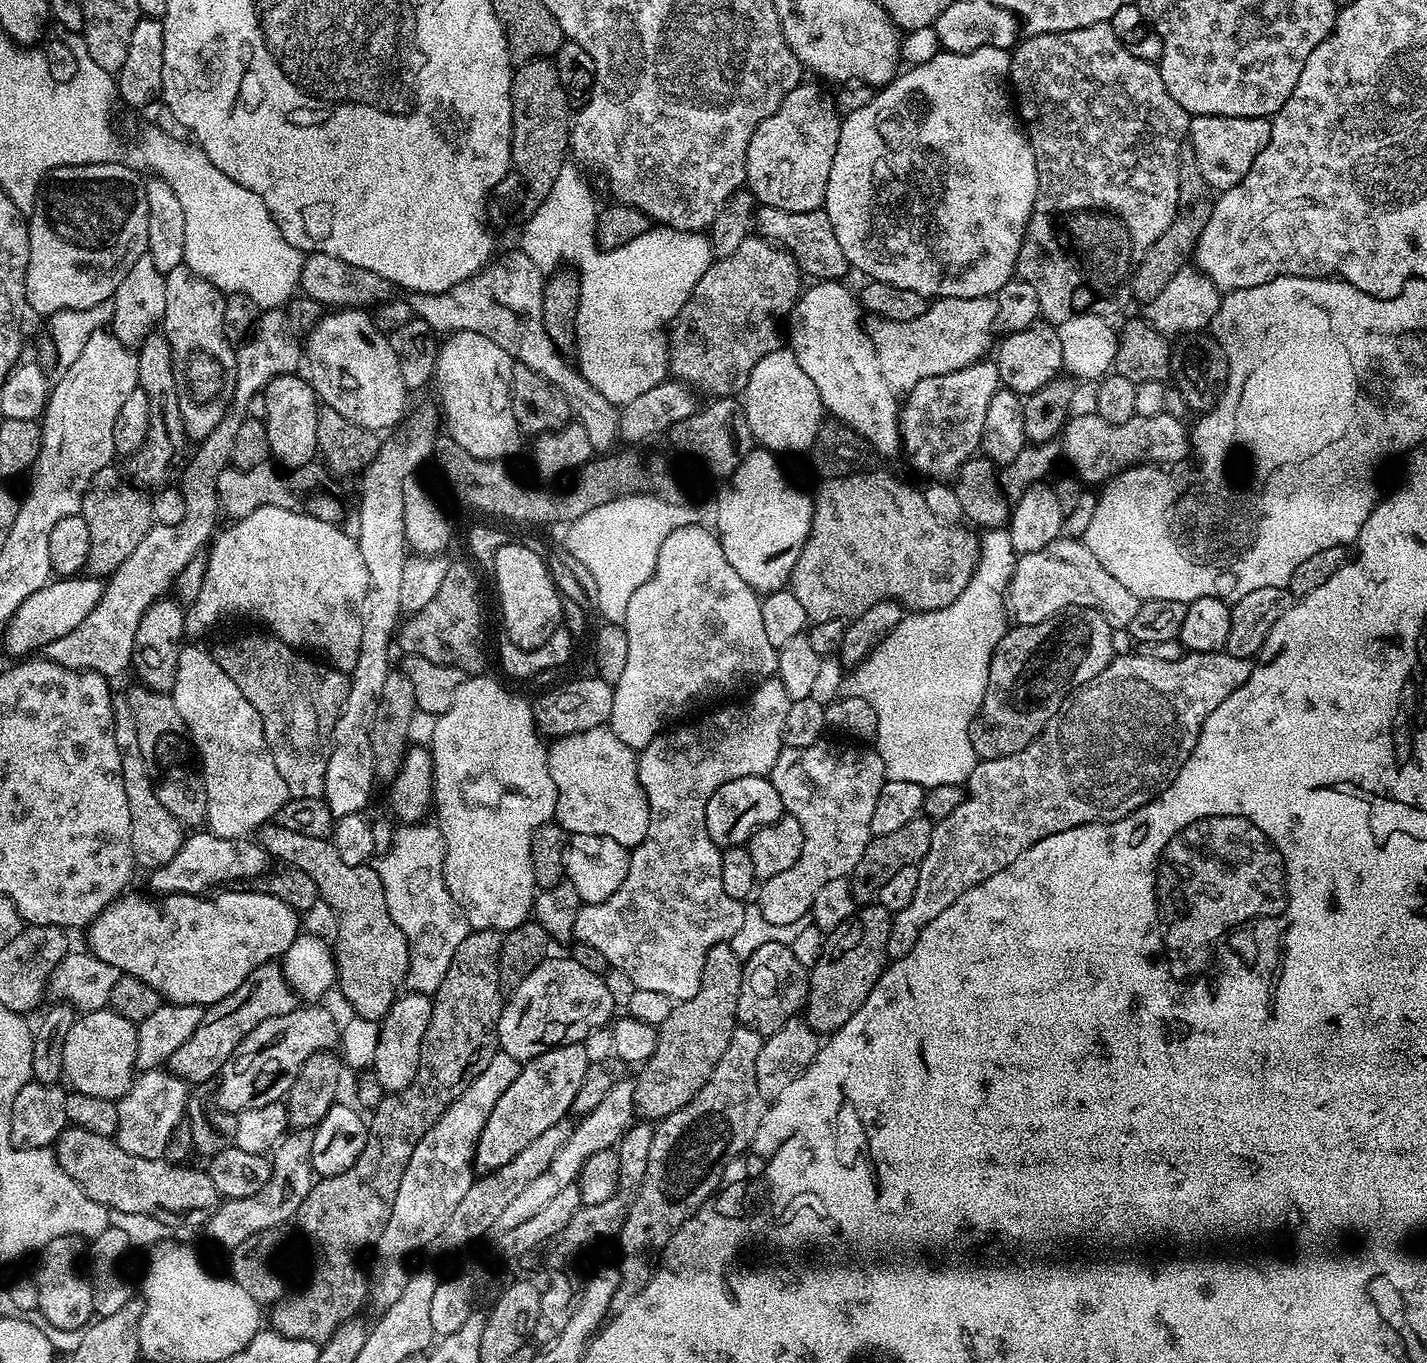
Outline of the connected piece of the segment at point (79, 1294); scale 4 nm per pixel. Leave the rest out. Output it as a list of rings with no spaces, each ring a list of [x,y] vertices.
[[[63,1236],[43,1248],[40,1269],[34,1272],[38,1286],[38,1312],[60,1332],[79,1333],[93,1319],[92,1286],[76,1263],[82,1260],[82,1240],[78,1236]]]

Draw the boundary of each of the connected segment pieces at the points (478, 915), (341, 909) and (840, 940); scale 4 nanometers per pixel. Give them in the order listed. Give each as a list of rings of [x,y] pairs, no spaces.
[[[476,676],[465,679],[462,686],[454,694],[454,702],[450,702],[450,710],[437,716],[434,726],[434,738],[430,745],[432,753],[432,779],[434,781],[434,816],[439,825],[442,838],[445,839],[444,878],[450,894],[457,900],[468,917],[469,929],[493,928],[501,934],[509,932],[519,924],[525,923],[533,915],[534,901],[538,891],[534,870],[532,869],[532,839],[538,826],[549,823],[556,814],[556,787],[554,778],[548,769],[548,748],[536,727],[536,720],[532,716],[531,703],[520,696],[515,696],[508,688],[503,688],[496,680],[488,676]]]
[[[278,822],[260,825],[258,843],[273,861],[280,860],[276,862],[302,870],[314,878],[319,899],[325,900],[330,910],[338,914],[340,923],[339,943],[334,948],[338,992],[340,988],[345,1002],[353,1008],[352,1012],[357,1017],[377,1022],[383,1020],[405,987],[408,942],[387,910],[382,878],[376,873],[375,867],[367,863],[345,863],[331,839],[297,834],[294,830],[286,830],[286,826]]]
[[[878,902],[857,907],[852,917],[827,933],[821,957],[808,973],[806,1019],[818,1034],[838,1031],[866,1002],[874,983],[874,974],[888,967],[888,939],[893,913]]]

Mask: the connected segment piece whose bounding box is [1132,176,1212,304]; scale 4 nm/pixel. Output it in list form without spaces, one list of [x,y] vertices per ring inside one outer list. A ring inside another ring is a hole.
[[[1199,176],[1181,179],[1179,188],[1179,206],[1170,226],[1163,231],[1156,241],[1158,246],[1152,246],[1144,256],[1140,268],[1132,276],[1132,294],[1135,301],[1142,304],[1152,301],[1164,287],[1170,283],[1177,272],[1187,265],[1195,255],[1198,238],[1208,221],[1211,212],[1212,196],[1209,188]],[[1210,195],[1210,196],[1209,196]]]

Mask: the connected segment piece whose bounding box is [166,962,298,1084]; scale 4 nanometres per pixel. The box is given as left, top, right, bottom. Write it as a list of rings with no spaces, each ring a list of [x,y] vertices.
[[[274,962],[263,964],[255,968],[237,990],[205,1009],[203,1022],[182,1046],[174,1050],[168,1059],[167,1069],[190,1084],[209,1083],[219,1075],[226,1058],[250,1030],[254,1030],[266,1017],[288,1014],[297,1006],[298,997],[285,979],[283,969]]]

